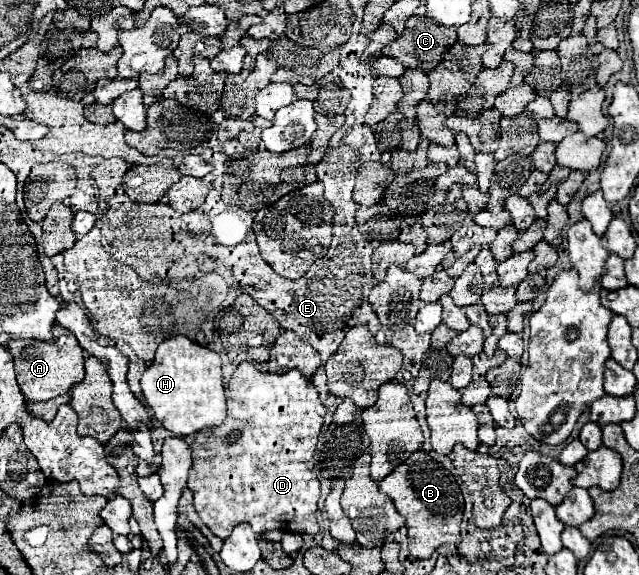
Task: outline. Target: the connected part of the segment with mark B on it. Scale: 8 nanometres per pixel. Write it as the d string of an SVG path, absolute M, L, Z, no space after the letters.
M417 451L405 463L395 467L385 479L381 479L379 489L393 499L397 511L407 519L409 551L413 557L429 559L439 545L459 543L459 527L469 491L449 455L439 455L435 459L425 451Z

